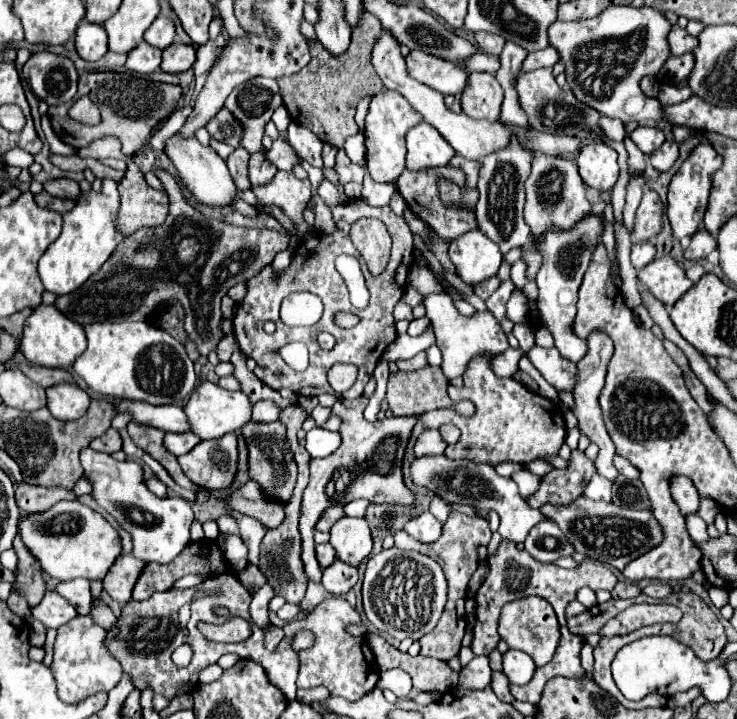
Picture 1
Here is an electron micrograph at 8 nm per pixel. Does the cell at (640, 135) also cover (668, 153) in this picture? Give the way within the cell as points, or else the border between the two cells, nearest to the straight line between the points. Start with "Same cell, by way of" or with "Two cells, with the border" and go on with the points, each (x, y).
Two cells, with the border (648, 157), (654, 151), (656, 151), (656, 149), (659, 149), (669, 138)

